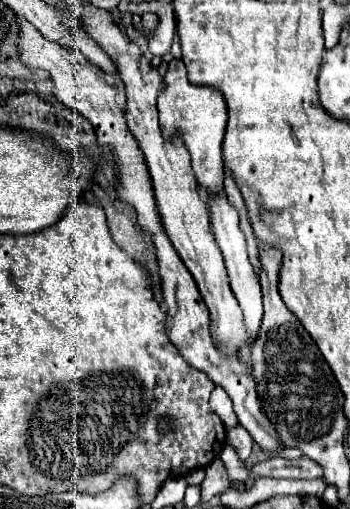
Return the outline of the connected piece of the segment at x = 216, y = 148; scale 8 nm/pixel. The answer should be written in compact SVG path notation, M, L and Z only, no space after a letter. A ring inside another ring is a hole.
M171 60L165 74L167 90L159 94L159 122L165 138L181 134L193 162L193 172L205 194L215 194L223 188L223 134L227 124L227 102L223 94L213 86L199 86L187 80L187 70L183 60Z

